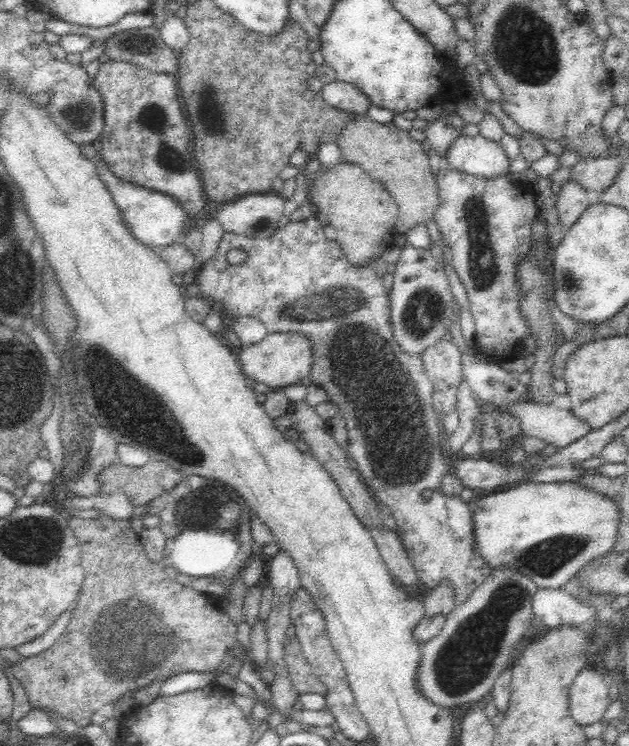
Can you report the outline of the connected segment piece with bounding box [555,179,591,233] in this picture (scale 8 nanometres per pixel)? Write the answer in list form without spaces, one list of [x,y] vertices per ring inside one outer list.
[[[570,179],[558,192],[555,210],[558,212],[560,224],[565,233],[568,233],[568,230],[591,205],[586,191],[581,184]]]

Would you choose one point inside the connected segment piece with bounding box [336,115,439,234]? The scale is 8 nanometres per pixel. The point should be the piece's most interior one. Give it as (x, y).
(388, 154)

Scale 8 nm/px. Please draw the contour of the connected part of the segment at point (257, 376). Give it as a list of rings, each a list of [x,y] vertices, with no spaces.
[[[300,332],[268,333],[260,342],[243,345],[236,356],[244,376],[251,381],[267,384],[275,390],[296,384],[300,379],[309,376],[313,366],[312,345],[308,335]]]

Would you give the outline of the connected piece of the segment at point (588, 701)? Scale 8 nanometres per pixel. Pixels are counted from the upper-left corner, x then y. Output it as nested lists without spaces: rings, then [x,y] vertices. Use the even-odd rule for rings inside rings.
[[[582,669],[572,681],[569,690],[569,708],[572,718],[581,727],[598,722],[610,706],[609,680],[600,669]]]

